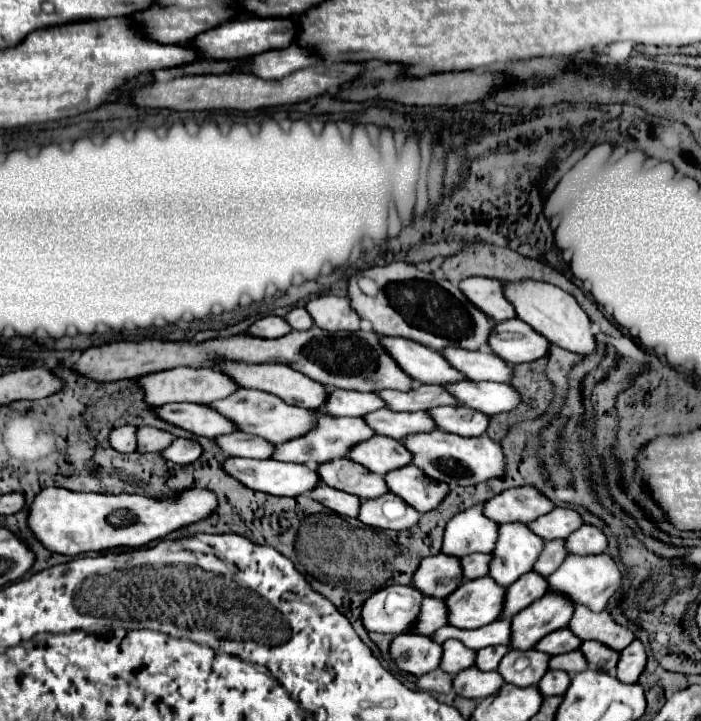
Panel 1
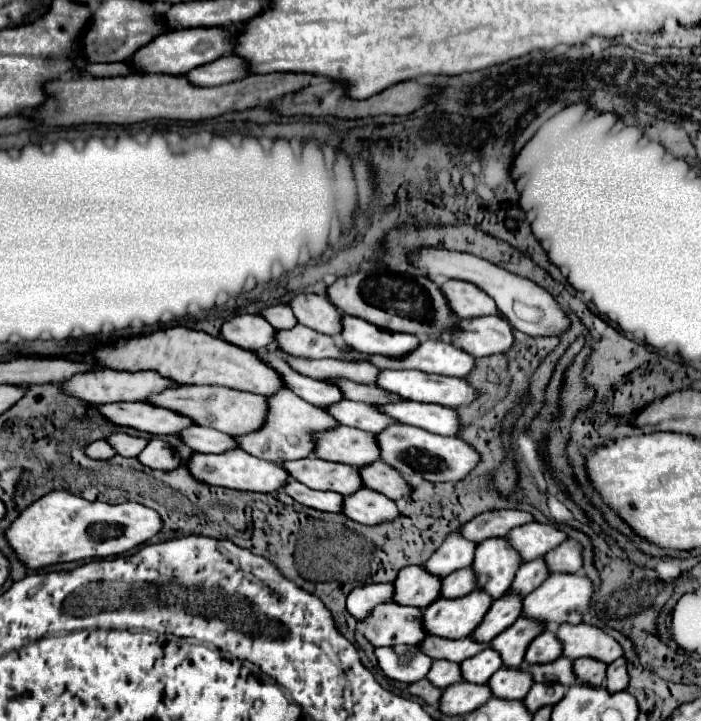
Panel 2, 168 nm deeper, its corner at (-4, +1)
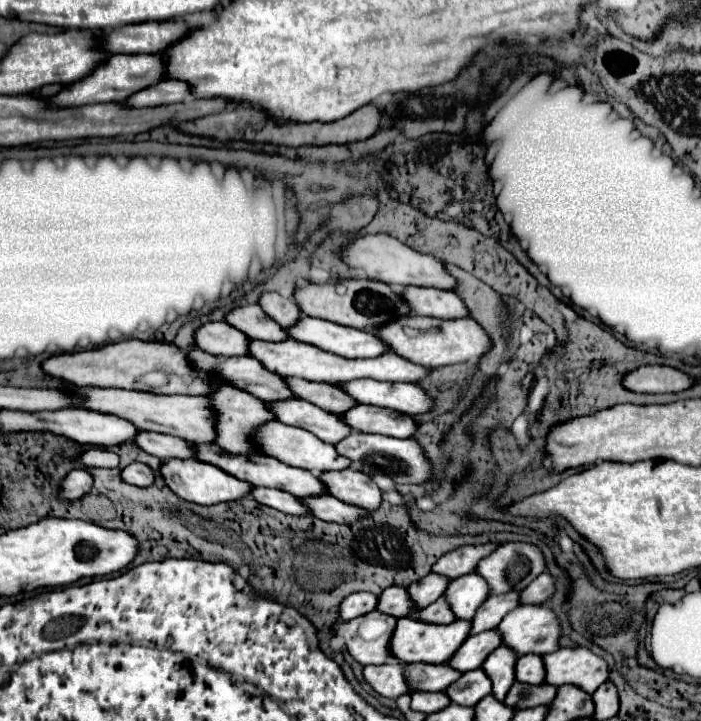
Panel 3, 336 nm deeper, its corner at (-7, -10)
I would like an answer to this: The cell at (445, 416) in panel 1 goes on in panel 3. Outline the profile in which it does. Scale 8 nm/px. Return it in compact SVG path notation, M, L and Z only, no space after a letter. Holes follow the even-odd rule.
M356 405L338 417L342 417L342 421L348 427L360 433L378 433L378 435L408 439L416 431L416 423L410 419L410 415L402 415L398 411L372 405Z

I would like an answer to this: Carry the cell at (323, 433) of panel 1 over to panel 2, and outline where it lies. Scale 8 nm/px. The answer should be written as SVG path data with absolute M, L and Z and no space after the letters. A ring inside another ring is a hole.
M291 390L277 392L275 396L271 396L269 408L271 408L271 412L269 412L267 424L257 432L237 436L237 442L245 452L249 452L261 460L275 462L275 464L289 462L291 458L299 460L299 458L313 456L313 452L317 448L317 438L313 434L327 432L327 430L339 426L337 420L331 418L329 412L325 412L323 408L315 408L313 404L307 404L303 398L295 396Z

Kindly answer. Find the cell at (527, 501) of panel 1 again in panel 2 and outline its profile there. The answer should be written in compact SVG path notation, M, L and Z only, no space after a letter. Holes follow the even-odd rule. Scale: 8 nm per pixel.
M503 508L503 510L489 510L479 516L475 516L471 522L467 522L461 532L465 538L473 542L483 542L491 536L507 536L513 528L523 526L531 522L533 516L525 510L515 508Z

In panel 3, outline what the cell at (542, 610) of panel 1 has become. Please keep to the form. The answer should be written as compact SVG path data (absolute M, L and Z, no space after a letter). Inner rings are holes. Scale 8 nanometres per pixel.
M502 645L496 651L492 651L488 659L482 663L482 671L486 671L486 675L490 675L490 681L492 681L492 695L498 701L504 701L508 687L516 681L514 665L516 665L514 653Z

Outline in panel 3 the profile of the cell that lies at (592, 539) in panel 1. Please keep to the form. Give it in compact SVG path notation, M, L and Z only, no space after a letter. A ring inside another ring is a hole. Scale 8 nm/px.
M542 573L534 583L520 591L520 605L542 605L554 593L554 579Z

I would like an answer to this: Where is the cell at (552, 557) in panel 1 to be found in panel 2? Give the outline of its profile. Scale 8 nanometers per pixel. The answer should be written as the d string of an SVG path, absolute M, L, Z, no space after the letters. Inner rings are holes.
M539 556L539 560L531 560L531 564L523 564L519 568L509 592L517 592L517 594L527 596L539 584L543 584L543 580L547 580L547 576L549 576L549 568L545 562L545 556Z

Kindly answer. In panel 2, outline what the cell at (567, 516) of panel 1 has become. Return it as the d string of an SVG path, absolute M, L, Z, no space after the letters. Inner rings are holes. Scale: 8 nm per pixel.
M529 522L519 528L513 528L507 538L521 552L523 562L529 562L537 556L547 554L551 548L557 548L567 538L567 534L555 528L553 524Z

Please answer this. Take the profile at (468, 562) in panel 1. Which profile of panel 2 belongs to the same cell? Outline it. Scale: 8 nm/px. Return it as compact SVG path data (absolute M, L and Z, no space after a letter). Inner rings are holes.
M471 566L461 568L459 572L451 572L451 576L443 578L441 596L443 598L461 598L475 590L475 572L471 572Z

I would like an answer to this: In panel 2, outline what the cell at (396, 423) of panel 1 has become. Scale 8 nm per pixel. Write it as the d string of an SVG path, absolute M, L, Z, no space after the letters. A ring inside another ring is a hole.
M341 400L341 404L329 406L327 412L331 412L331 416L343 426L353 426L353 428L373 432L373 434L383 432L383 428L387 428L391 424L397 424L397 420L383 416L383 412L379 412L379 408L363 404L363 402Z

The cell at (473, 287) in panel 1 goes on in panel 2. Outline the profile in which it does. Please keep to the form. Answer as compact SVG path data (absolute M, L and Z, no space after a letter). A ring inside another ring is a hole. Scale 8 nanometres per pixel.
M447 280L441 284L441 290L447 296L453 312L463 320L469 320L475 316L499 314L491 296L487 296L485 292L479 292L479 288L475 288L475 284Z

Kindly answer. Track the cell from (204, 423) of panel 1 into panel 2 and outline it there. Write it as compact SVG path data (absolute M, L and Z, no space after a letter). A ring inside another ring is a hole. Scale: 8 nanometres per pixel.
M115 402L115 404L103 404L99 406L99 410L107 420L111 420L117 426L131 426L135 430L149 434L179 434L181 430L193 426L191 420L187 420L185 416L167 412L167 408L153 408L153 404L149 402Z

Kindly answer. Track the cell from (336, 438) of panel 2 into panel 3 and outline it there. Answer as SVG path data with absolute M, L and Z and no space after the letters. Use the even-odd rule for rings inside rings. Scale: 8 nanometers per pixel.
M266 423L266 427L262 427L262 431L258 431L258 447L262 447L262 451L266 451L266 455L270 455L270 457L274 457L286 465L292 465L292 467L314 471L314 475L318 475L322 471L336 471L336 469L350 467L350 461L340 457L336 453L334 445L320 441L310 431L304 431L300 427L290 427L284 423Z

